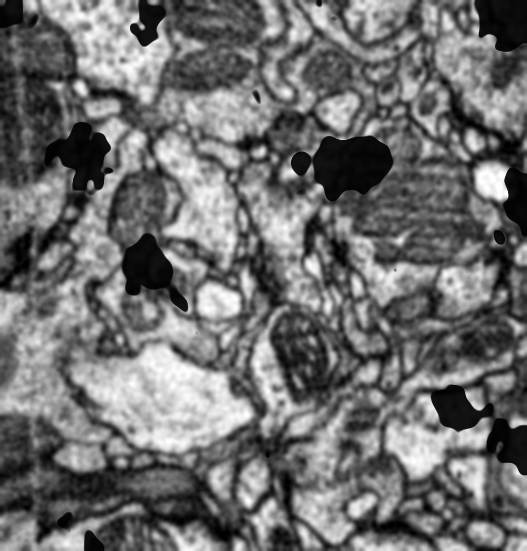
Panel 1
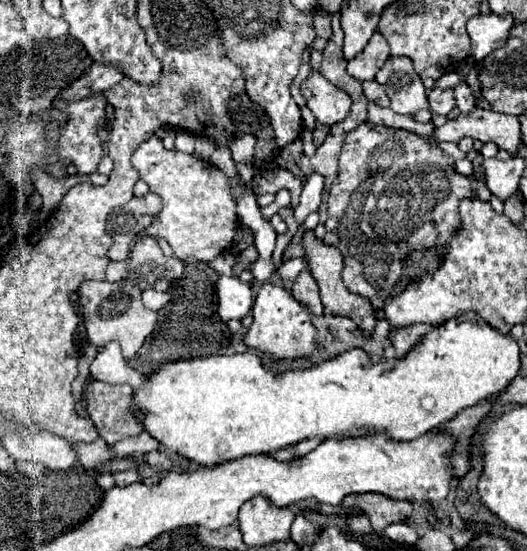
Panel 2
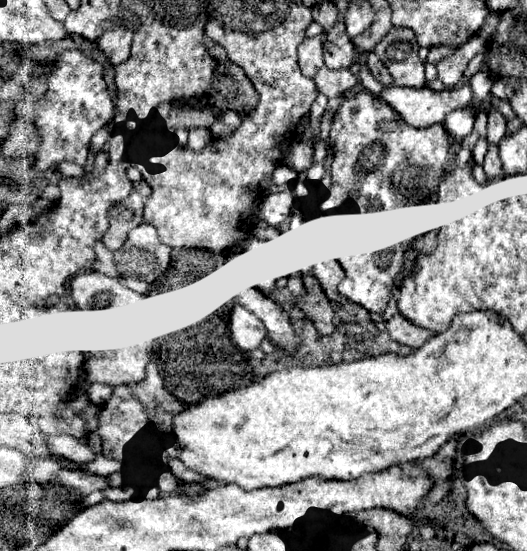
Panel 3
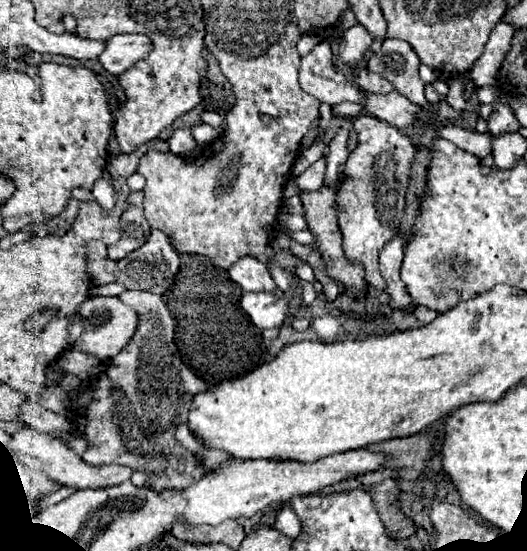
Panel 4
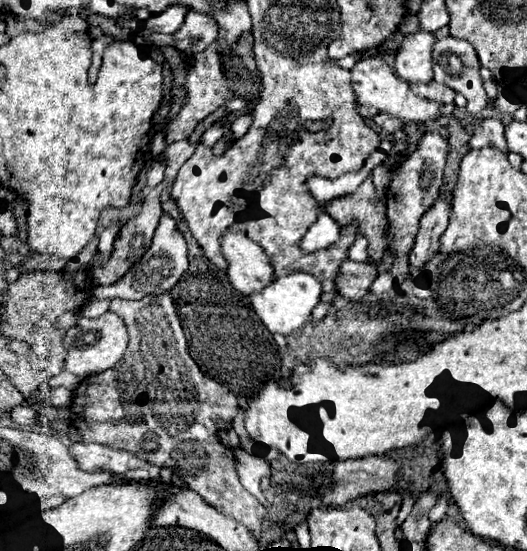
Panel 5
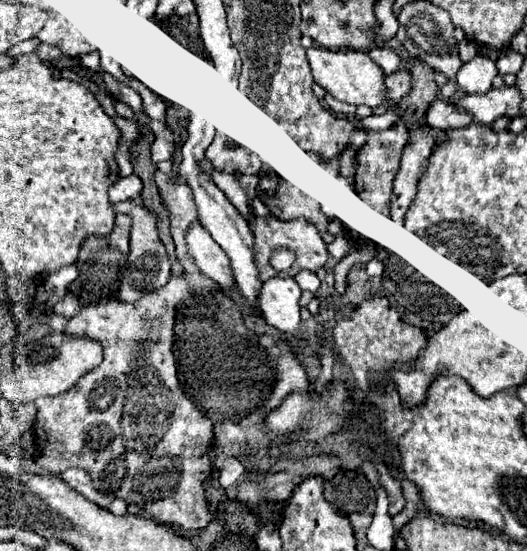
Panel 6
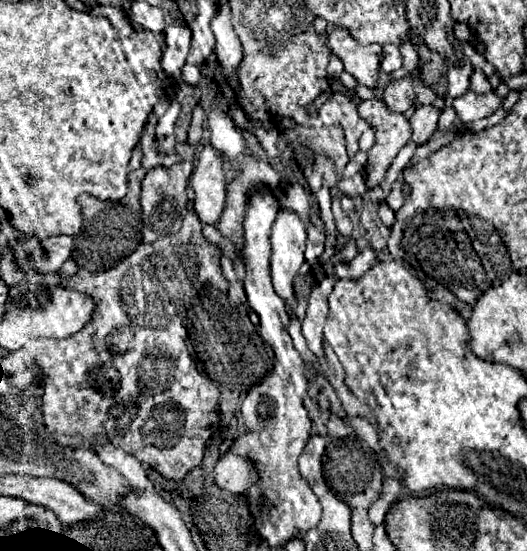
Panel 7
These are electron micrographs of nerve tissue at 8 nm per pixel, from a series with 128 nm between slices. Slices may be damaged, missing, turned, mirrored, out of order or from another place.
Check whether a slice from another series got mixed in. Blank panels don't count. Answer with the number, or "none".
none

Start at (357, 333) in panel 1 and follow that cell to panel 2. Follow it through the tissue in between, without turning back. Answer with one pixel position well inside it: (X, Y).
(325, 262)

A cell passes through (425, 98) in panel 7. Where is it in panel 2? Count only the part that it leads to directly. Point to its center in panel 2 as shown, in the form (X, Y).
(513, 208)

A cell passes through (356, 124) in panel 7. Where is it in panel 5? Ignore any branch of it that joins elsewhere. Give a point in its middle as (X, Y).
(308, 121)

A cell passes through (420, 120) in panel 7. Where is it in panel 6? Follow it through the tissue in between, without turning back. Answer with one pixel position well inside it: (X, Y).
(415, 159)

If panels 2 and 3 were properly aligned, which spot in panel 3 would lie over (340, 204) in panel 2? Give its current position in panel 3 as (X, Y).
(339, 180)

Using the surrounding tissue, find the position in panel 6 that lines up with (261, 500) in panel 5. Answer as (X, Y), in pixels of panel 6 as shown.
(232, 508)

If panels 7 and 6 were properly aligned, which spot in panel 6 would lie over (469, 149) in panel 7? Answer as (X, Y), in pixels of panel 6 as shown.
(469, 155)

